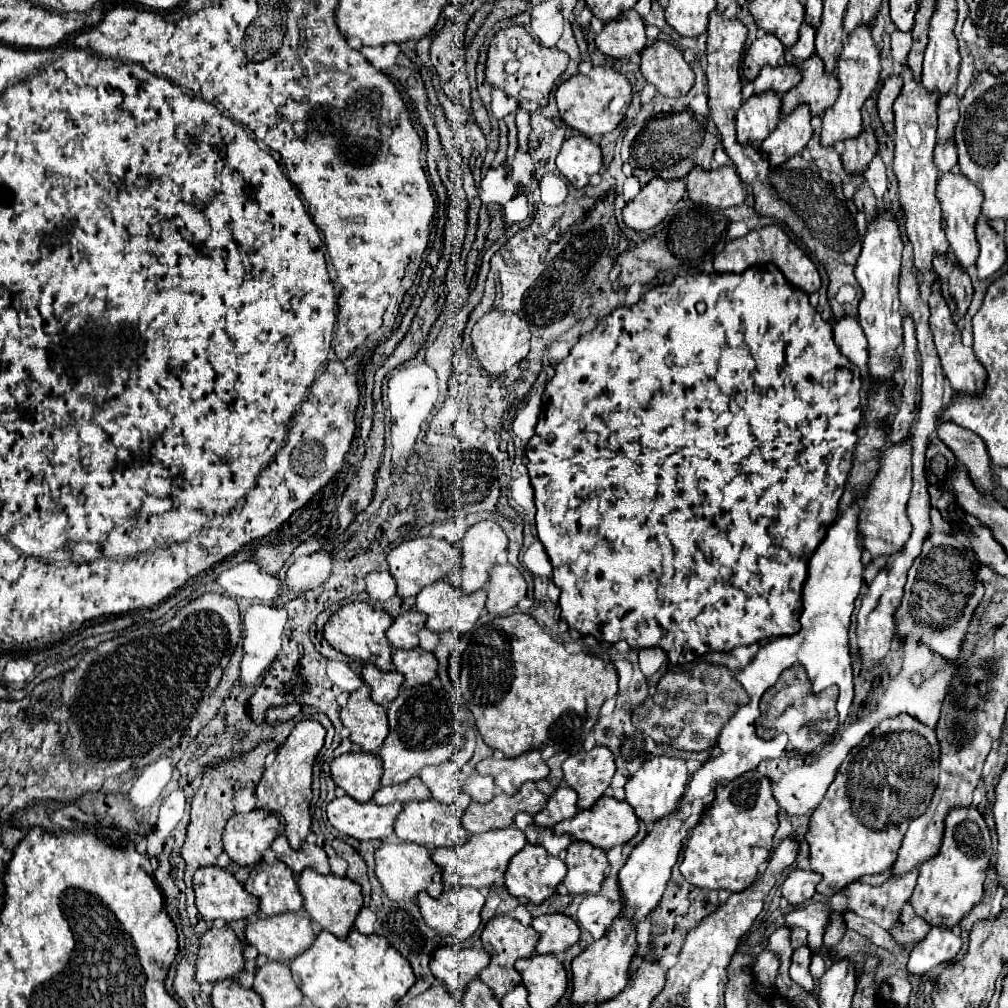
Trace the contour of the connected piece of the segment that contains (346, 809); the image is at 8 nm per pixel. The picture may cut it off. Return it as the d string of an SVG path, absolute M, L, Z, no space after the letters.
M336 797L328 803L328 819L334 829L340 833L370 841L370 839L386 839L394 833L394 819L402 811L402 805L376 805L374 801L358 803L352 797Z

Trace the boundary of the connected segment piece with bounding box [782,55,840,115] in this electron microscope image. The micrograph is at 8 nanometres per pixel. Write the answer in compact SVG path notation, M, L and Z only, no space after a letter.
M812 55L802 63L802 81L782 95L782 115L788 115L800 103L808 103L812 115L820 115L838 99L838 91L838 77L826 73L822 59Z

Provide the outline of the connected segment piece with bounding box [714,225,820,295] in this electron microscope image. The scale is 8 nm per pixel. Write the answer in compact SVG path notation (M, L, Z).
M778 225L762 227L762 229L756 229L756 231L750 231L744 237L728 241L726 247L722 249L722 253L714 259L714 271L744 273L748 267L752 267L756 263L774 263L794 287L802 289L808 295L816 293L820 289L820 273L818 273L816 265L808 259L808 255Z

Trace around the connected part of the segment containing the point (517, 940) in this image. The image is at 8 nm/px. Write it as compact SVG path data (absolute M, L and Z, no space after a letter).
M498 915L498 917L492 917L484 931L482 931L482 943L484 943L484 949L490 953L490 965L480 973L480 979L494 991L494 995L498 999L502 999L508 991L512 991L516 985L520 985L520 975L518 971L514 969L514 961L520 959L520 957L530 957L534 953L534 947L536 947L536 941L538 941L538 935L532 927L524 927L520 921L508 917L508 915Z

